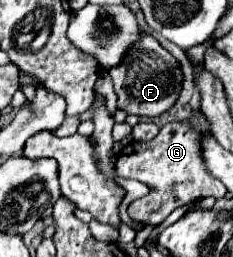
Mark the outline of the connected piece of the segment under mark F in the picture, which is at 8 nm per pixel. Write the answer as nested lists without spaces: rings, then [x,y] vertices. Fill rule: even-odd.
[[[142,35],[142,41],[130,49],[126,59],[118,67],[110,69],[110,75],[118,95],[118,109],[138,117],[158,117],[174,107],[184,81],[180,61],[170,51],[166,51],[152,35]]]

